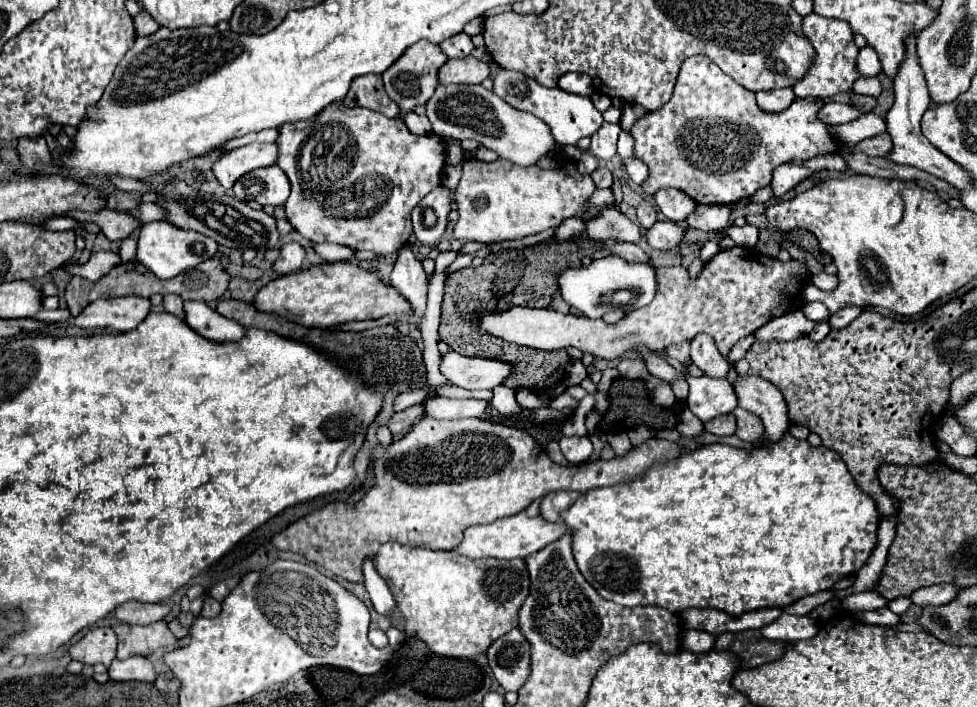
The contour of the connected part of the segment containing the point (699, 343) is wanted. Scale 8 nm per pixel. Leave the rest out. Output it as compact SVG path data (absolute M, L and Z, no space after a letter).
M705 333L691 341L691 359L703 371L703 375L713 379L725 379L729 373L727 359L717 351L713 339Z

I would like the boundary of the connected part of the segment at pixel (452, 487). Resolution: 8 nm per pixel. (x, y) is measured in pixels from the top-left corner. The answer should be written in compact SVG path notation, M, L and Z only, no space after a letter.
M423 419L419 421L403 439L393 441L391 445L377 445L373 449L373 487L359 499L355 505L329 503L319 511L313 511L299 521L291 523L281 533L273 535L273 545L283 551L293 551L307 557L311 563L317 563L339 577L349 581L363 581L361 563L365 557L373 557L375 551L387 543L397 541L411 547L447 547L453 549L461 541L463 529L471 525L483 525L497 521L501 517L515 515L523 511L533 499L543 497L551 491L571 489L571 491L589 491L603 485L615 485L619 481L635 479L655 461L669 461L681 455L677 443L649 439L645 445L635 447L623 457L611 461L593 461L581 467L561 467L553 463L547 453L537 445L537 441L521 429L489 421L489 419L455 419L455 421L437 421Z

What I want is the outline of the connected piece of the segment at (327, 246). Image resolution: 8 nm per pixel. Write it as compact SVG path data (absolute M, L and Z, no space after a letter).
M315 243L315 251L325 259L325 261L349 261L355 257L355 249L347 249L343 245L331 245L331 243Z

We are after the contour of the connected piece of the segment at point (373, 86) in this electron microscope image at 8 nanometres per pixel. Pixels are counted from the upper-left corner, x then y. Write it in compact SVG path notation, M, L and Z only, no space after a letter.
M363 75L355 77L347 97L343 99L347 107L367 107L371 111L383 113L387 117L397 117L399 107L395 101L385 93L381 75Z

